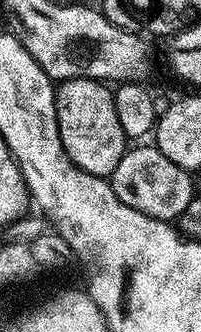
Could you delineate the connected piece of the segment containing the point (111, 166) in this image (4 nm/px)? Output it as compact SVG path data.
M63 79L55 86L54 104L56 105L56 121L60 129L60 141L70 160L80 169L93 175L103 177L113 175L116 165L128 150L126 134L124 129L120 129L120 117L116 117L113 90L105 82L97 79Z

